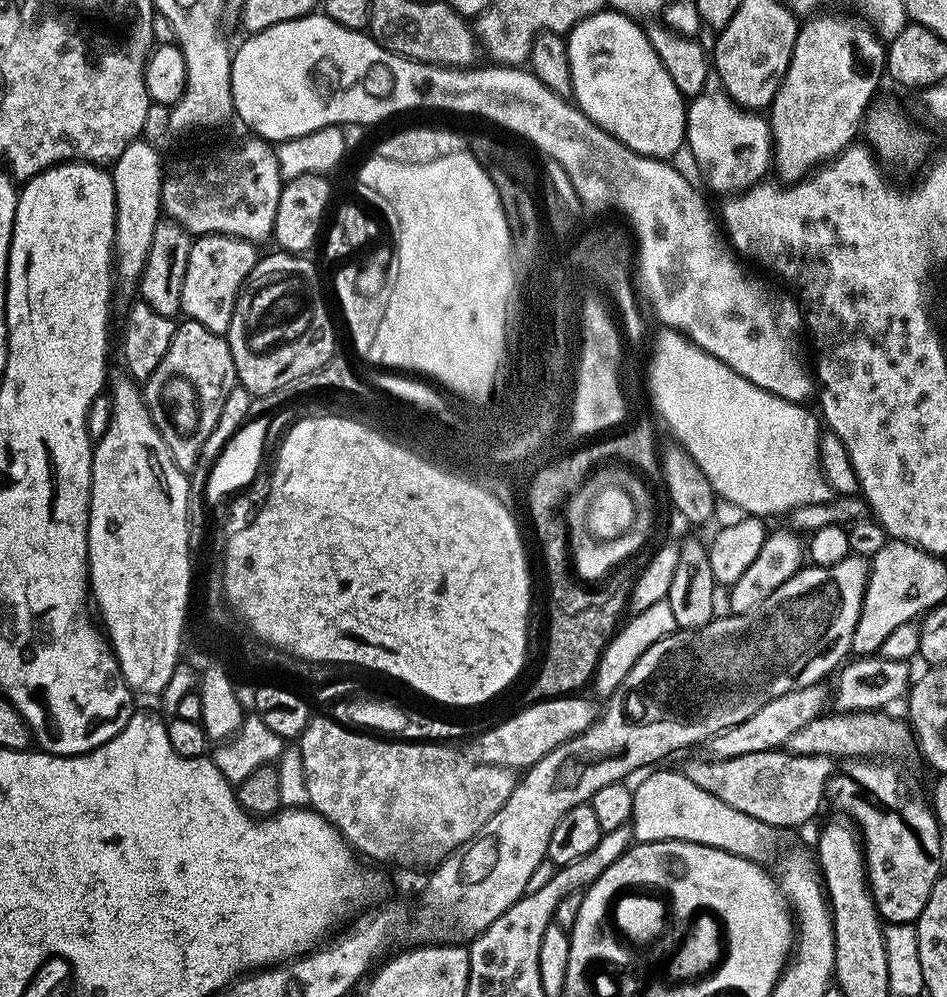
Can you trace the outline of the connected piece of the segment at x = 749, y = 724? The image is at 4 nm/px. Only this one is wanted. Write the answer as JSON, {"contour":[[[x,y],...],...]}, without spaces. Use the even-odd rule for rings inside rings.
{"contour":[[[823,683],[811,684],[805,688],[796,688],[790,694],[782,694],[782,698],[774,698],[774,702],[766,702],[762,710],[754,710],[746,722],[738,722],[738,726],[727,728],[719,732],[717,736],[707,741],[707,755],[709,757],[725,760],[726,758],[738,758],[742,754],[758,754],[769,750],[779,749],[787,745],[790,734],[802,730],[811,720],[816,719],[825,711],[824,703],[829,703],[830,696],[824,693]]]}

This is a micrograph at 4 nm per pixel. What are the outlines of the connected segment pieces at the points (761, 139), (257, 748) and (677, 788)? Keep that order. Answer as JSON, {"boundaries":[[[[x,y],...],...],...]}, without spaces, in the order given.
{"boundaries":[[[[714,66],[709,67],[703,90],[686,106],[686,146],[704,170],[709,188],[721,196],[733,195],[759,183],[774,162],[771,125],[760,114],[733,103],[718,78]]],[[[252,714],[241,724],[239,732],[231,740],[221,743],[214,753],[218,770],[230,782],[244,780],[236,788],[236,797],[240,800],[245,812],[256,818],[272,818],[281,811],[280,776],[272,768],[260,768],[283,754],[286,742],[274,730],[270,730],[260,721],[259,716]]],[[[660,770],[648,775],[638,786],[635,785],[632,796],[632,819],[630,827],[633,839],[637,843],[649,844],[654,841],[677,840],[678,842],[694,842],[702,846],[717,848],[723,852],[732,852],[747,860],[759,861],[760,851],[764,848],[764,839],[773,835],[774,830],[769,824],[742,814],[742,810],[734,810],[734,806],[726,806],[722,798],[714,798],[714,794],[706,794],[702,786],[694,786],[683,771]]]]}

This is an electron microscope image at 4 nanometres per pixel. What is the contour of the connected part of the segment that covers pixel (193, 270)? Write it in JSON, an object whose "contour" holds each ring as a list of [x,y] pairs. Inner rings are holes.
{"contour":[[[196,236],[186,266],[186,278],[182,282],[183,315],[197,320],[206,326],[206,330],[227,333],[236,299],[249,283],[248,275],[256,268],[256,248],[253,241],[237,236]]]}

